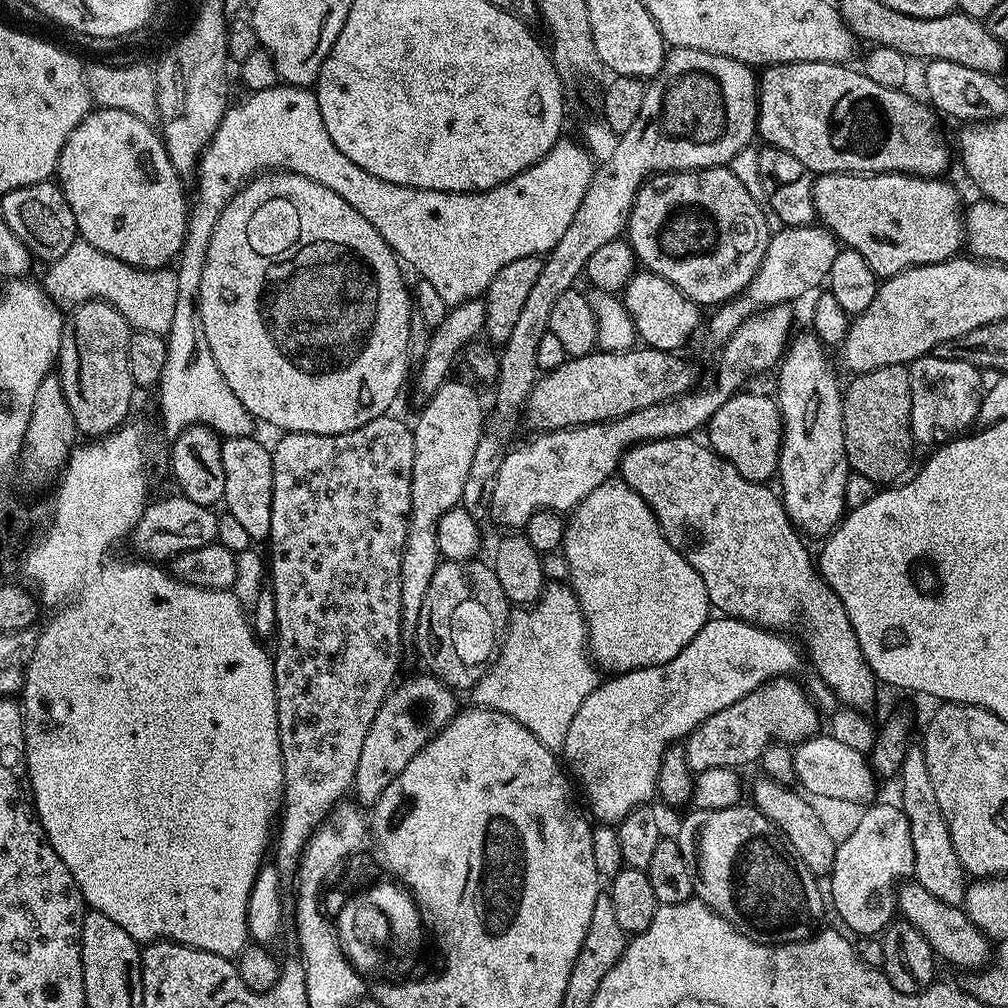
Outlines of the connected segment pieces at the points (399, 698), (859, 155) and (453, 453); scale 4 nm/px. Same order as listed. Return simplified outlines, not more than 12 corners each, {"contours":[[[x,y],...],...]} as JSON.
{"contours":[[[437,676],[401,679],[366,730],[352,787],[373,807],[456,716]],[[830,62],[765,67],[756,131],[813,174],[943,177],[927,103]],[[449,379],[419,409],[401,633],[442,562],[438,518],[464,499],[485,405]]]}

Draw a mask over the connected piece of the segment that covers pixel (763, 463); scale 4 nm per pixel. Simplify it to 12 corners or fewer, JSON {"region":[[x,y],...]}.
{"region":[[741,390],[706,425],[706,443],[742,478],[780,466],[784,421],[771,395]]}

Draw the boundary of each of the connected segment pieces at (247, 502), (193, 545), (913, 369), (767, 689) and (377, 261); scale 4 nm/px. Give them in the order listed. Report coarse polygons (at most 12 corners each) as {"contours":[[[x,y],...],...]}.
{"contours":[[[252,434],[221,443],[223,507],[267,541],[272,453]],[[179,494],[145,507],[133,553],[168,562],[216,543],[217,513]],[[924,355],[908,368],[917,445],[973,423],[980,369]],[[777,676],[683,741],[693,773],[743,769],[765,746],[821,731],[816,704]],[[302,174],[212,225],[200,313],[281,433],[385,415],[405,269]]]}

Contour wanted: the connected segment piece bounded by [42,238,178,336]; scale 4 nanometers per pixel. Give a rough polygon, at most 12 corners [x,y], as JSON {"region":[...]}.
{"region":[[79,238],[42,286],[61,309],[114,305],[168,334],[173,269],[134,267]]}

